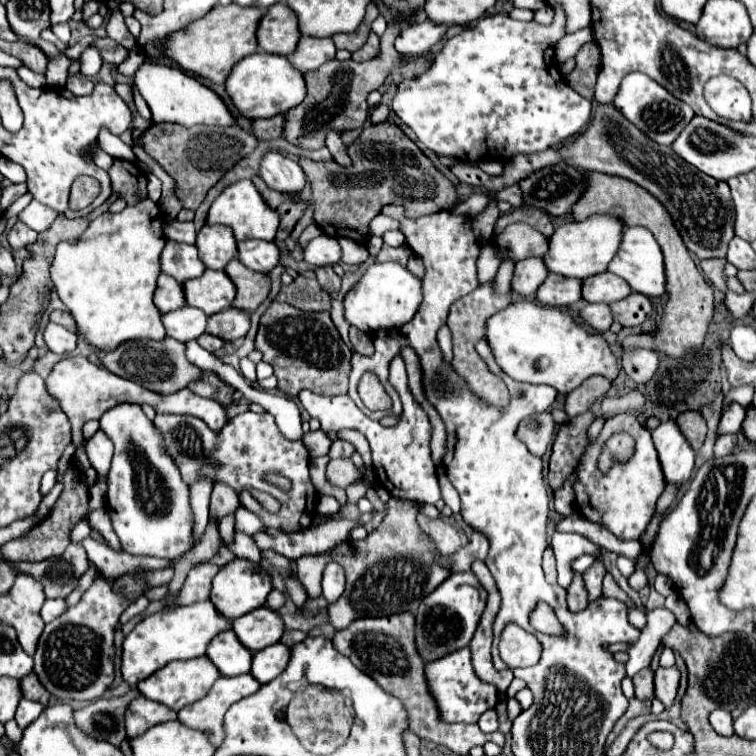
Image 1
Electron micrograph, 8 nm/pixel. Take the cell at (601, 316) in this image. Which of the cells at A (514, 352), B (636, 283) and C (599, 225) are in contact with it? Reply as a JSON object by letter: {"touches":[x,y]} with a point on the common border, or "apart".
{"A":{"touches":[587,327]},"B":"apart","C":"apart"}

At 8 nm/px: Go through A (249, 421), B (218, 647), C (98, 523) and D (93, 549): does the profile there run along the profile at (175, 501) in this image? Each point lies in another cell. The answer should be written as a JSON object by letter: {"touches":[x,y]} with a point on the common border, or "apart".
{"A":{"touches":[169,454]},"B":"apart","C":{"touches":[112,526]},"D":{"touches":[137,554]}}

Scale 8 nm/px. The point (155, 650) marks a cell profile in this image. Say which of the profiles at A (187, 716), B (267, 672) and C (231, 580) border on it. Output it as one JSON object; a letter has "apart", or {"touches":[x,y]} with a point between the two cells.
{"A":"apart","B":"apart","C":{"touches":[218,611]}}

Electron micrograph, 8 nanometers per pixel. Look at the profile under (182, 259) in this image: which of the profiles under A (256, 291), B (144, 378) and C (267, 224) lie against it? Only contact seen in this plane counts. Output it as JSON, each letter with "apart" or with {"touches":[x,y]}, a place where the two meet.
{"A":"apart","B":"apart","C":"apart"}

